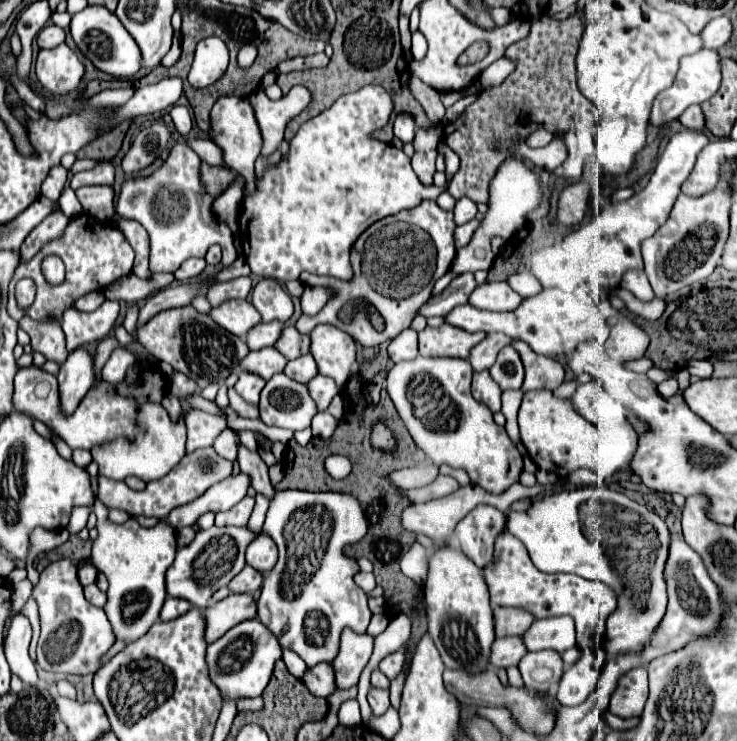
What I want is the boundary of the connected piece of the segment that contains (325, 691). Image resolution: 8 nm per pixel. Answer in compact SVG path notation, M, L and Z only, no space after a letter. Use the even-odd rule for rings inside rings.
M317 664L315 668L307 668L303 682L313 696L321 696L321 698L329 698L337 690L331 664Z

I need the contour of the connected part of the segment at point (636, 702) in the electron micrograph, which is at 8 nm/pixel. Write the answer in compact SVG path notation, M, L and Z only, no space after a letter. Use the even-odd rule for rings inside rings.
M635 668L629 670L623 680L619 680L615 694L611 694L609 712L619 714L621 718L639 716L643 712L643 704L647 700L647 670Z

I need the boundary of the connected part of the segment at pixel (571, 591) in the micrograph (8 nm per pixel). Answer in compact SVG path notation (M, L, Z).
M507 530L497 538L495 562L487 566L483 574L491 592L491 604L525 608L537 618L569 614L575 620L579 646L585 646L585 640L595 640L595 636L603 638L605 620L617 606L615 592L611 592L611 588L601 582L583 580L581 576L575 576L575 574L545 574L537 570L525 546Z

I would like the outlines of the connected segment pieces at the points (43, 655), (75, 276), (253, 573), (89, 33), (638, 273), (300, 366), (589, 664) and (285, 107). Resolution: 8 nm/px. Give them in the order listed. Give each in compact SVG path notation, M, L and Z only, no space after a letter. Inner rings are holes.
M73 560L51 562L39 578L33 598L39 604L41 636L37 644L37 666L65 676L95 674L103 662L101 658L115 644L115 632L105 610L95 608L83 596L83 586L77 578L77 564Z
M79 214L77 218L71 218L65 234L59 240L53 240L47 246L43 246L27 264L21 264L15 270L17 282L21 278L31 278L35 282L37 296L35 296L35 302L29 308L21 308L17 304L17 298L15 298L15 284L9 284L9 292L11 292L11 296L9 296L9 314L17 322L23 316L31 316L35 320L41 320L41 318L51 314L55 318L61 318L63 310L73 300L77 300L79 296L87 294L89 290L103 290L105 286L109 286L117 278L123 278L123 276L131 274L133 256L135 256L133 248L123 238L119 228L115 228L113 224L103 224L103 222L87 222L87 214ZM51 254L59 256L65 262L65 280L63 280L63 284L49 284L43 276L41 262L43 262L45 256L51 256Z
M245 566L231 582L229 582L229 590L233 594L243 594L243 592L249 592L253 594L255 590L259 590L263 584L263 574L259 574L255 568L251 566Z
M87 6L85 10L77 12L71 20L71 36L75 40L75 44L79 46L79 50L103 72L117 76L117 78L129 78L135 76L137 72L141 72L141 50L139 46L133 42L131 34L127 34L125 26L119 22L119 18L109 12L103 6Z
M631 270L623 276L621 280L621 288L629 290L635 298L639 298L641 302L651 302L653 300L653 290L647 282L647 276L643 270Z
M305 354L301 358L295 358L287 364L285 368L285 374L291 378L291 380L297 380L297 382L303 382L307 384L311 378L315 378L319 372L317 372L317 366L315 366L315 360L311 358L311 354Z
M593 650L589 654L583 654L569 670L565 670L559 684L557 700L563 706L577 706L585 702L589 694L595 690L605 662L607 656L603 650Z
M293 86L289 94L281 100L269 100L263 90L255 90L249 96L255 116L263 134L263 156L269 158L275 150L279 150L283 142L283 134L291 118L299 116L311 104L311 92L305 86Z

